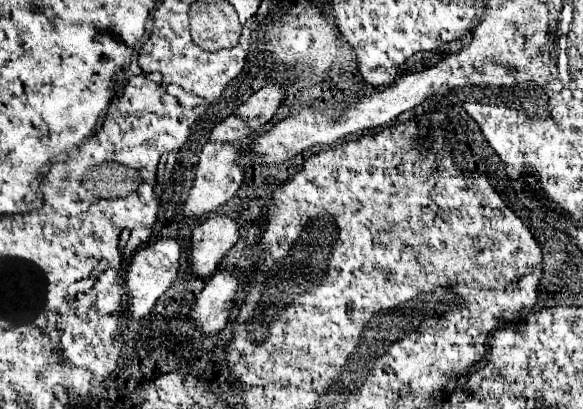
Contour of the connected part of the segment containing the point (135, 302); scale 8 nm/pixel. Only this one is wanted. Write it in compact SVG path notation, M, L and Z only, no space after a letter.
M160 238L154 244L148 244L144 250L138 250L132 264L126 272L126 288L128 288L128 302L130 302L130 316L142 318L152 310L156 300L174 286L180 266L180 242L176 238Z

